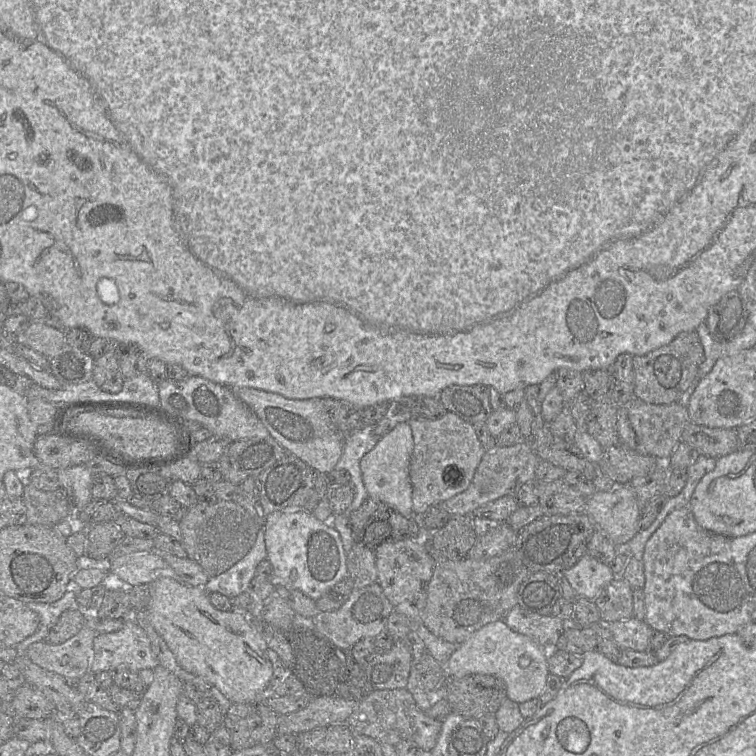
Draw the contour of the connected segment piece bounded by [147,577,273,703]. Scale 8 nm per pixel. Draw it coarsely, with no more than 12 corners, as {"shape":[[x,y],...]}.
{"shape":[[170,577],[148,621],[184,670],[232,703],[268,693],[268,647],[245,613]]}

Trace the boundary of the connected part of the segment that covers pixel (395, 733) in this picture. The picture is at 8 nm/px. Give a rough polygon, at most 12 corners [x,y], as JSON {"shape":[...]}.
{"shape":[[375,689],[347,720],[355,734],[431,751],[442,720],[406,689]]}

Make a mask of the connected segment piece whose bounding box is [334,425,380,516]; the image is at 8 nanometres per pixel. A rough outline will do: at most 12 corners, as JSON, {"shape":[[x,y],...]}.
{"shape":[[364,425],[345,437],[334,470],[351,476],[355,497],[342,515],[358,509],[369,497],[360,461],[376,446],[374,427]]}

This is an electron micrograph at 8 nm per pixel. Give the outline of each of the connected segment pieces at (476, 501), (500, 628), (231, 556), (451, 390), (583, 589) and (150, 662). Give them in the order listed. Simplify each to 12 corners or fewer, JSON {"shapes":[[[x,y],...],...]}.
{"shapes":[[[524,440],[483,455],[469,487],[441,504],[451,515],[534,482]],[[504,621],[458,645],[446,676],[495,676],[506,697],[539,698],[550,650]],[[234,501],[198,502],[179,525],[209,577],[239,562],[259,532]],[[452,385],[439,394],[448,412],[486,424],[493,409],[489,387]],[[586,553],[564,573],[579,597],[594,600],[616,575]],[[132,618],[98,633],[90,672],[139,672],[158,665]]]}

